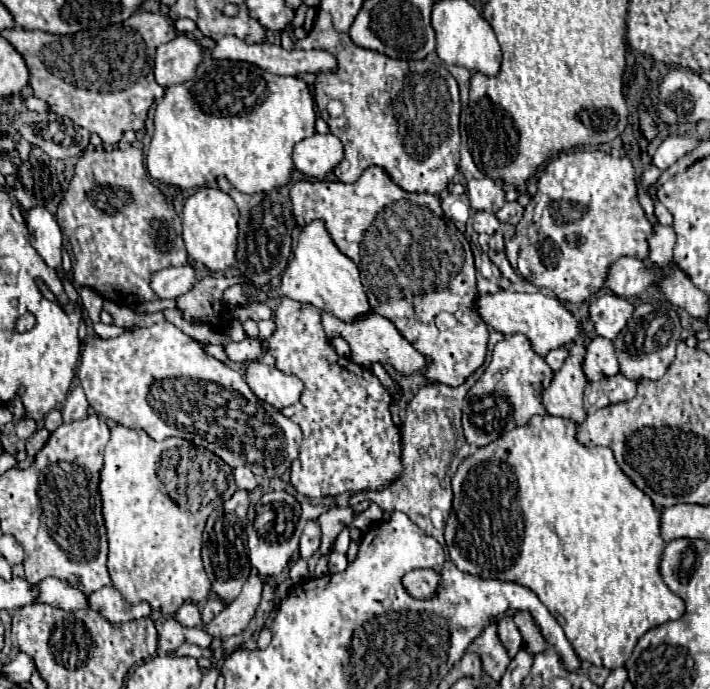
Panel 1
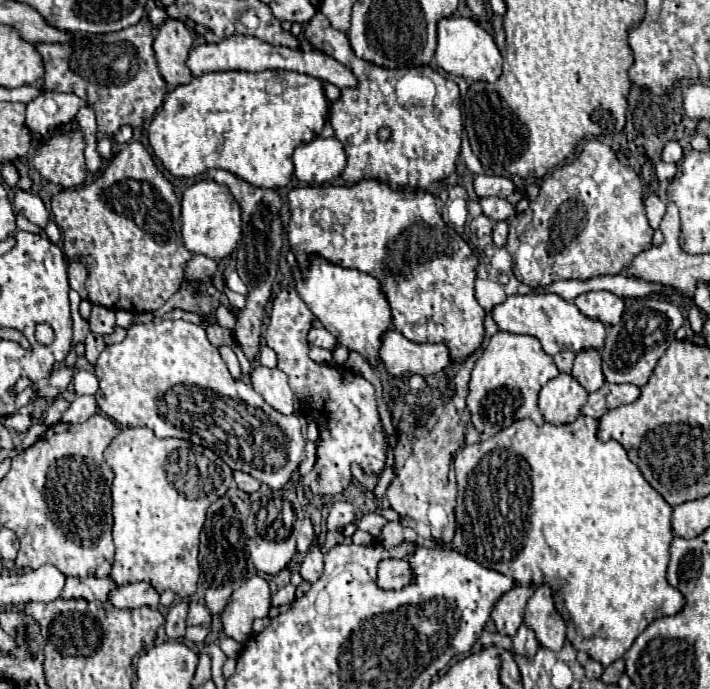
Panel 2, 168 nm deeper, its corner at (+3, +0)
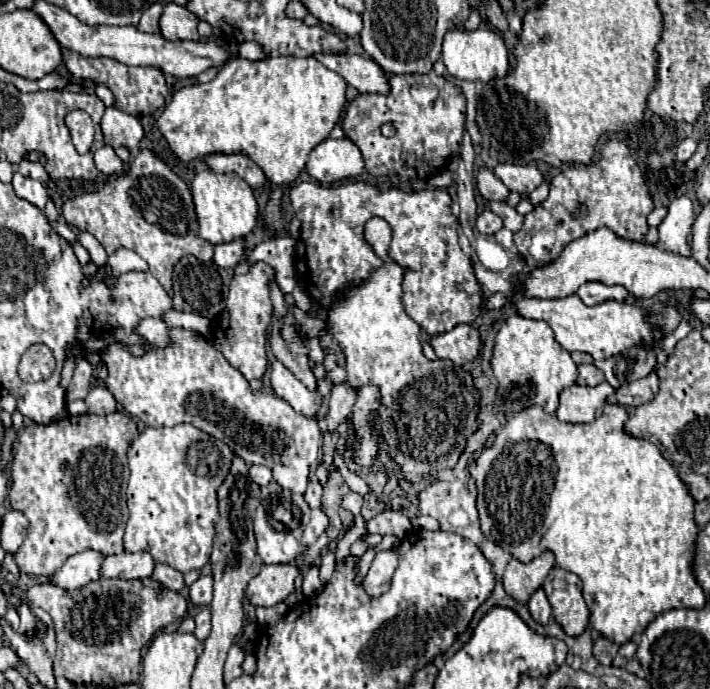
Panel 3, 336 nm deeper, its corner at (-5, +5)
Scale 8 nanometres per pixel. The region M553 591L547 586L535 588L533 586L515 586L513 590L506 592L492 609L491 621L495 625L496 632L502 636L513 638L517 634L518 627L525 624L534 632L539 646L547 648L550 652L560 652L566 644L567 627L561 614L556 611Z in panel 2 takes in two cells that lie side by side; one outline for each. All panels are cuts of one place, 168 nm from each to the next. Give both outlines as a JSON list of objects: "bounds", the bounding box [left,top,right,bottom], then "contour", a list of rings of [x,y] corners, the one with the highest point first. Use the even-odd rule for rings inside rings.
[{"bounds":[491,585,534,638],"contour":[[[517,585],[498,600],[491,615],[497,633],[510,638],[517,634],[518,627],[523,624],[524,609],[534,591],[533,586]]]},{"bounds":[523,585,567,652],"contour":[[[548,585],[535,588],[524,609],[523,623],[534,632],[539,646],[560,652],[567,641],[567,627],[554,603],[553,591]]]}]

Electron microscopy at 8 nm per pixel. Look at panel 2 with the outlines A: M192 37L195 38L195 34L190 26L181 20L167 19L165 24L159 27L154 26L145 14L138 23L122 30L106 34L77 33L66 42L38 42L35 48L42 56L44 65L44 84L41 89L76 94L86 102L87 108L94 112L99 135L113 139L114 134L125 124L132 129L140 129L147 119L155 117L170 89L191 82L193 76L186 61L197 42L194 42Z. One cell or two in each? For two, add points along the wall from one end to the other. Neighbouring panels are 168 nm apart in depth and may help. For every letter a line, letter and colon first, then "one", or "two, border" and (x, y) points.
A: two, border (159, 27), (152, 43), (152, 49), (159, 75), (170, 88)

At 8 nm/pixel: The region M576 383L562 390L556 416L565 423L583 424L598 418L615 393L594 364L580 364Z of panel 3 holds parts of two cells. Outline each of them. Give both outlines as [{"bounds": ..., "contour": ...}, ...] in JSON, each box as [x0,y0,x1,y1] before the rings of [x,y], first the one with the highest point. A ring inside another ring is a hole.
[{"bounds":[577,364,605,386],"contour":[[[580,364],[578,368],[577,385],[596,386],[605,382],[602,371],[594,364]]]},{"bounds":[556,382,615,424],"contour":[[[607,382],[596,386],[573,383],[562,390],[556,416],[565,423],[583,424],[598,418],[600,411],[615,393]]]}]

